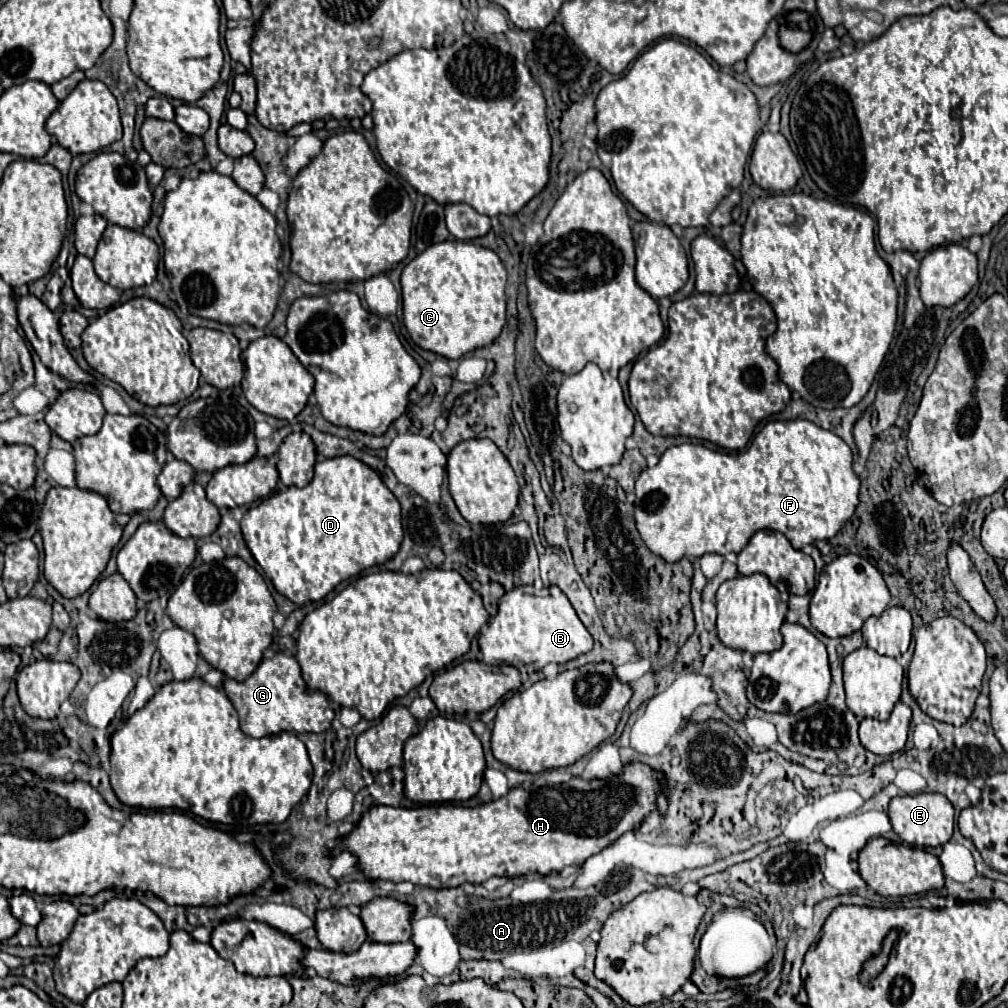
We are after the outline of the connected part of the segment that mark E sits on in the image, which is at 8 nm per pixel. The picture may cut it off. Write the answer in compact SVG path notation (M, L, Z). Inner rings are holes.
M939 793L901 795L901 797L891 799L889 819L891 819L893 831L901 837L901 841L915 845L915 847L937 847L937 845L945 845L953 835L955 809L951 801Z

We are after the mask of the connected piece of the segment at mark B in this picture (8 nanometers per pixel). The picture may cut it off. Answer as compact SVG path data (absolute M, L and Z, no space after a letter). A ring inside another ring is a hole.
M523 585L503 595L497 615L479 633L479 647L487 665L507 663L519 669L537 662L539 671L544 665L567 663L591 651L593 637L559 587L552 585L536 590L533 585Z

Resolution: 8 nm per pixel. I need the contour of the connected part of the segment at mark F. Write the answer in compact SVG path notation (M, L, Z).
M795 419L795 421L769 421L751 441L751 445L741 451L741 453L723 453L723 451L713 451L701 443L687 443L687 445L677 445L677 447L669 447L659 463L655 467L647 467L641 471L637 483L635 483L635 521L637 521L637 531L641 535L641 539L645 541L645 545L659 557L663 557L669 563L679 561L685 555L691 557L701 557L705 553L719 553L719 555L727 555L727 553L739 553L747 541L751 539L751 535L755 531L761 529L773 529L773 531L781 531L795 549L803 549L809 543L815 541L823 541L823 539L831 539L835 537L841 527L851 519L851 515L855 513L855 507L859 505L859 489L861 489L861 479L855 475L853 471L853 453L849 449L849 445L837 437L835 433L815 425L813 421L807 419Z

